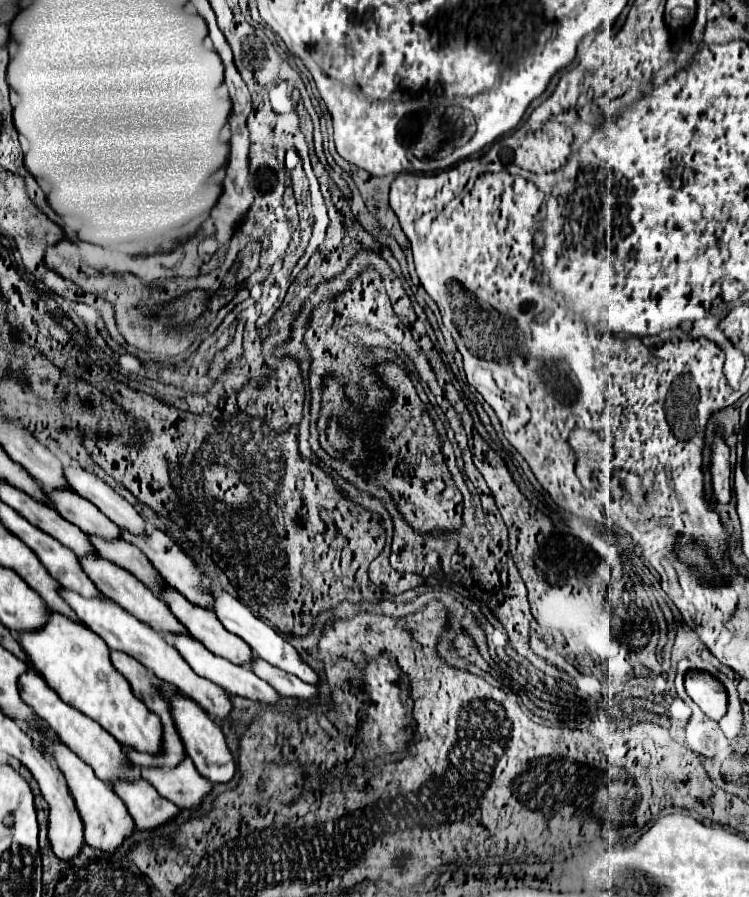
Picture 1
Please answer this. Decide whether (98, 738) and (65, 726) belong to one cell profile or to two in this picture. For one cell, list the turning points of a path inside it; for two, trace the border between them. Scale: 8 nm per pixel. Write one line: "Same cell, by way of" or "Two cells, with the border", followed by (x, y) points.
Same cell, by way of (79, 740)

